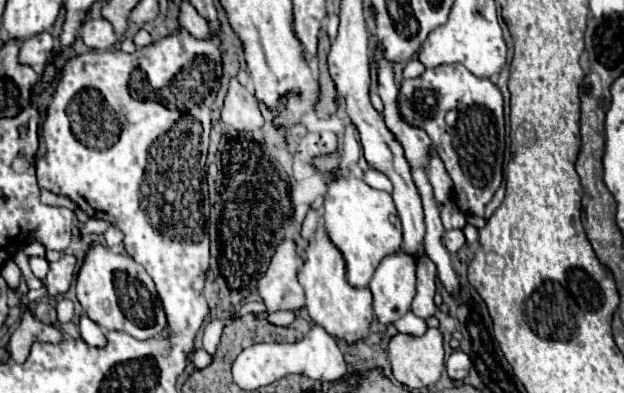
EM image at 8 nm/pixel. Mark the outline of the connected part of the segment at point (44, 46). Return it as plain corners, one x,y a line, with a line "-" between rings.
43,31
21,43
19,61
37,67
37,65
45,65
51,55
53,55
53,35
49,31

